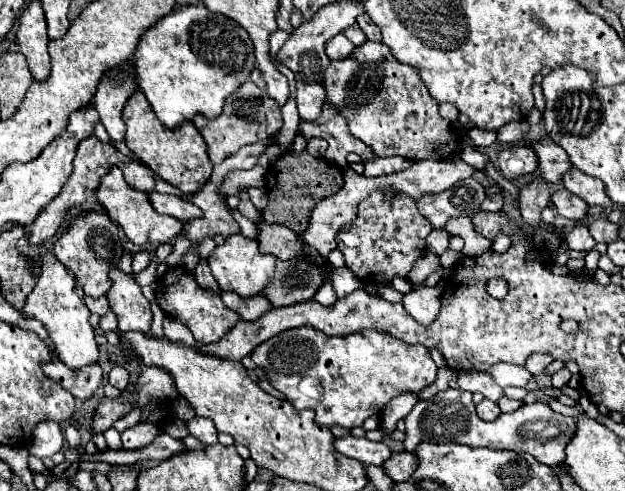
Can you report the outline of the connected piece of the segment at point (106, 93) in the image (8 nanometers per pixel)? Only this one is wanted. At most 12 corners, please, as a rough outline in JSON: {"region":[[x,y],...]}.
{"region":[[102,78],[94,106],[112,144],[124,142],[122,106],[136,86]]}

